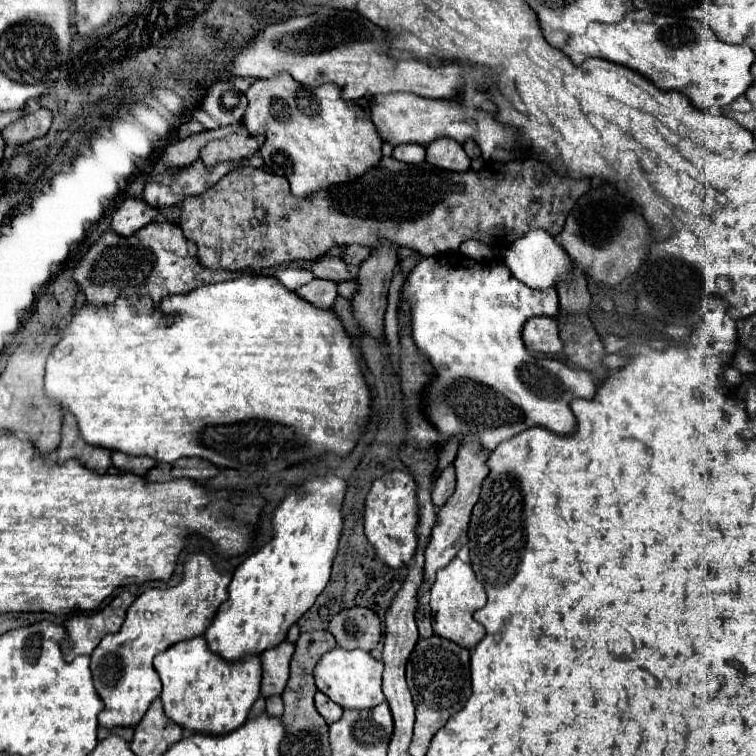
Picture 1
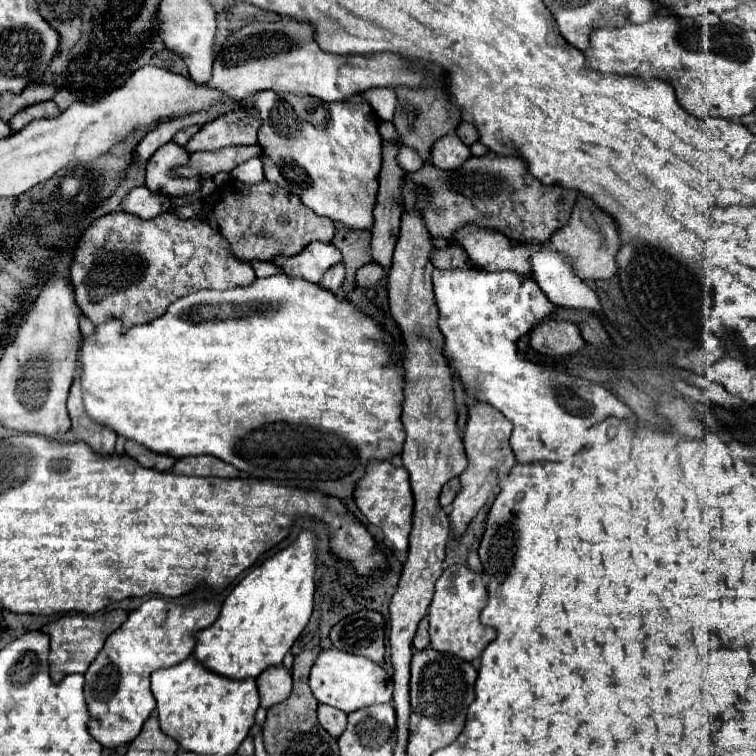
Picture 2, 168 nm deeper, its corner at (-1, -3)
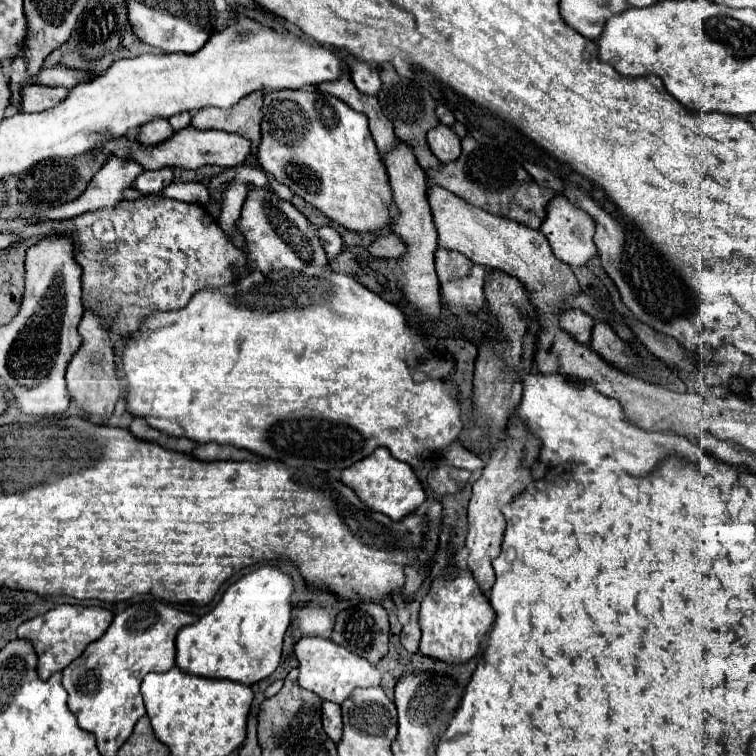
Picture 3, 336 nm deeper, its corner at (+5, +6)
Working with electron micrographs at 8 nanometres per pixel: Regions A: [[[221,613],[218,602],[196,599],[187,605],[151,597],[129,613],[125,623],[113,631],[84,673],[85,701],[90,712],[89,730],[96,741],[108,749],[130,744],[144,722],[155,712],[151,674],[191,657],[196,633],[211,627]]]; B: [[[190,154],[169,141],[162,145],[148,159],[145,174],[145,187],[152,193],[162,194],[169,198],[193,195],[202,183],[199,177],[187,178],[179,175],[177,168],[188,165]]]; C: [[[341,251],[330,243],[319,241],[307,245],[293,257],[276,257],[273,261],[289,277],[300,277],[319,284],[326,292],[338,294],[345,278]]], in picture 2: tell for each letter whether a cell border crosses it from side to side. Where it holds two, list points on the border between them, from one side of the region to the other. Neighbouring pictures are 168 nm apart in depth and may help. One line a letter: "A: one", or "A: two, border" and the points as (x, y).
A: one
B: one
C: two, border (341, 263), (334, 264), (322, 276), (319, 283)

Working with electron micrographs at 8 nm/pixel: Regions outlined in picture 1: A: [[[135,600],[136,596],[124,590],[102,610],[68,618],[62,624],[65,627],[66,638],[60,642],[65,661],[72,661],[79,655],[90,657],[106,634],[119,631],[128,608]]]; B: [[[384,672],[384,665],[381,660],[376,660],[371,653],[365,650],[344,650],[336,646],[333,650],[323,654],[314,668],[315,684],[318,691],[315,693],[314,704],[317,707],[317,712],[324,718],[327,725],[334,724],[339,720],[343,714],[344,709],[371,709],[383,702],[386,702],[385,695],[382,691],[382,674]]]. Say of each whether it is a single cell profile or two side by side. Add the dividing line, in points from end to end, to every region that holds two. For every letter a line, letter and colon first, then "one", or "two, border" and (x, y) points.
A: one
B: two, border (318, 691), (322, 691), (343, 709)

